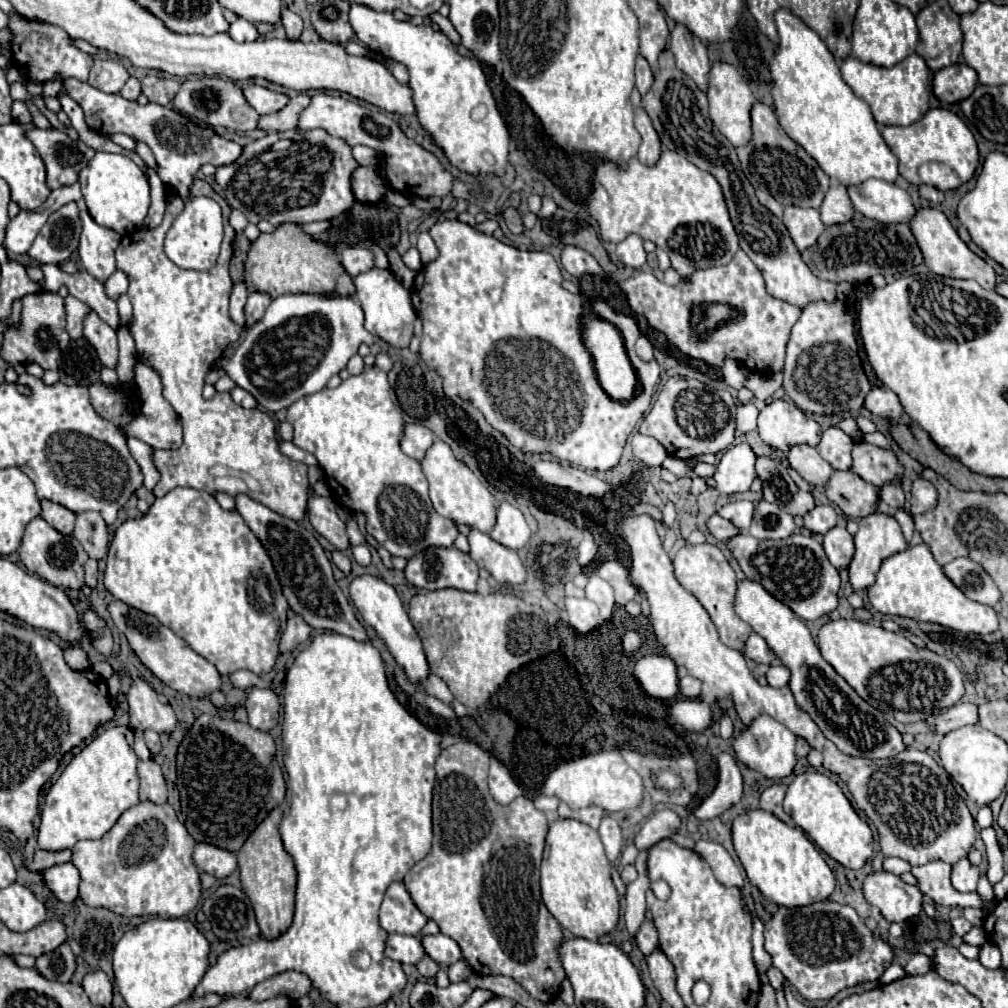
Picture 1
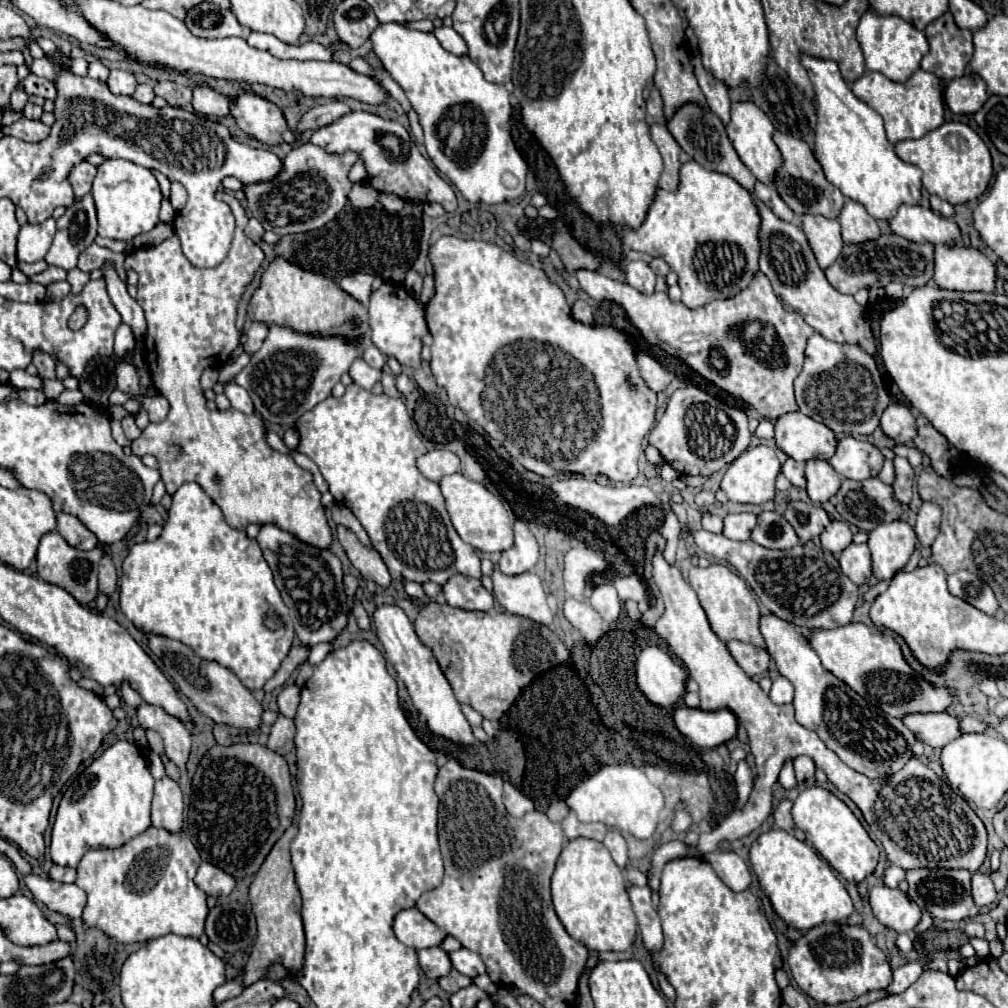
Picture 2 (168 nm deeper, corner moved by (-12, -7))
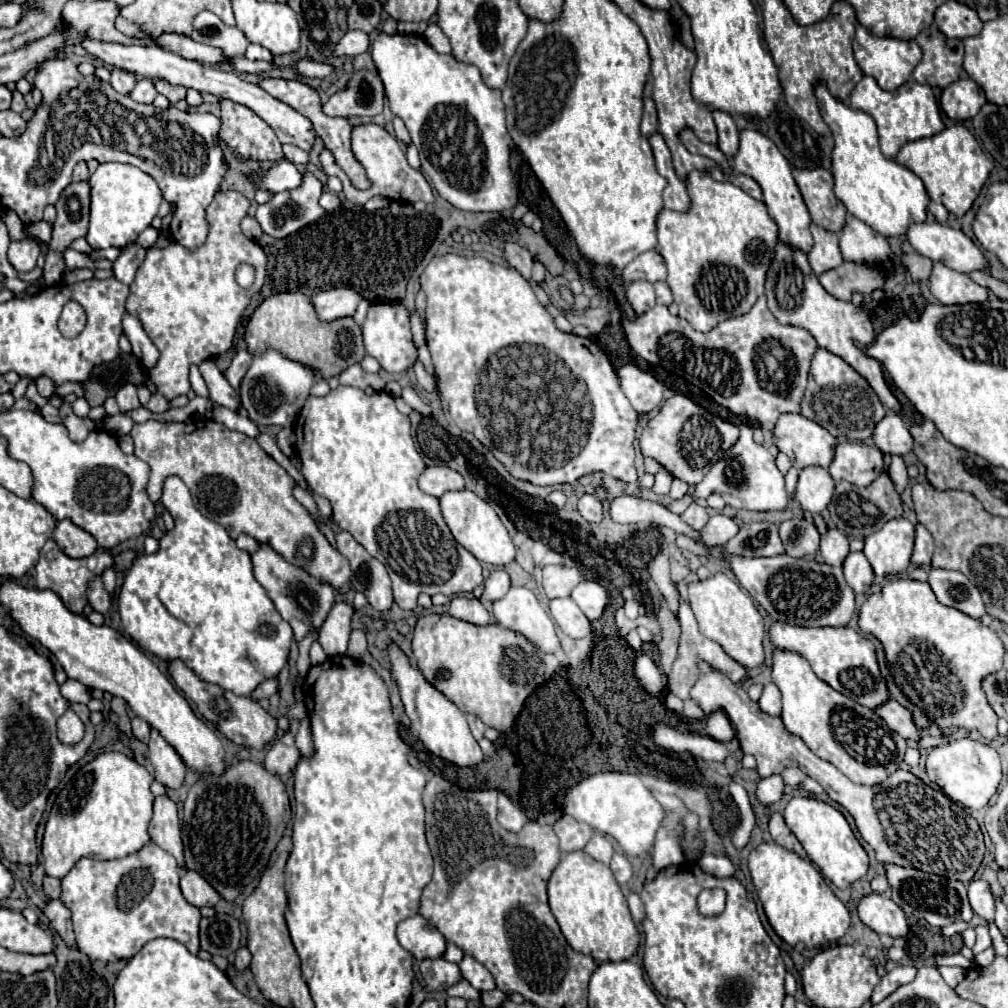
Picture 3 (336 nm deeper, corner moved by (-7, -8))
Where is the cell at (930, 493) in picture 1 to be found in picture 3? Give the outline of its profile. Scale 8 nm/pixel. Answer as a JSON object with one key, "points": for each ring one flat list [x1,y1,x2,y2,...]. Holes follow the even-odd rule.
{"points":[[923,524,915,526,915,546,913,546,913,556,911,562,915,566,923,566,931,562,931,554,933,554,933,538,927,532,927,528]]}

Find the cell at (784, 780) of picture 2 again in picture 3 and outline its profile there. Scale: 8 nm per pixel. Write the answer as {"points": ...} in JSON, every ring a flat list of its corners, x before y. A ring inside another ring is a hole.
{"points":[[769,776,757,784,757,798,763,804,773,804,783,796,785,782,781,776]]}

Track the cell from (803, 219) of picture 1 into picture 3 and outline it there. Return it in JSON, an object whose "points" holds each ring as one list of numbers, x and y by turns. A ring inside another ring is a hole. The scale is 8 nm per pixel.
{"points":[[811,222,811,234,813,234,813,246,809,252,809,264,813,272,819,276,825,270,837,268,843,262,843,256,839,250,839,234,829,232,813,222]]}

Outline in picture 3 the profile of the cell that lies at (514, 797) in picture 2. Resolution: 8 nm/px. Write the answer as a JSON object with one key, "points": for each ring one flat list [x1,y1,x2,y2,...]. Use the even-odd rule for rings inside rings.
{"points":[[499,792,499,816,497,816,497,820,503,828,509,828,511,832,519,832,529,822,525,812,515,802,511,802,503,792]]}

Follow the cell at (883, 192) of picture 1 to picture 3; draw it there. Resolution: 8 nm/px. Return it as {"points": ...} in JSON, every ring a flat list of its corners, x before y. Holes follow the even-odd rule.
{"points":[[919,222,911,224,907,230,909,244,933,262,943,262,945,266,969,274,985,266,983,252,967,238,961,230,939,222]]}

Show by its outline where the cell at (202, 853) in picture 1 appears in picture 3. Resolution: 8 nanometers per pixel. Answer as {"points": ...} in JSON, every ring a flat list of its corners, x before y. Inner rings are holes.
{"points":[[189,870,181,878,181,892,183,892,185,900,197,908,215,906,221,900,219,892,201,874,197,874,193,870]]}

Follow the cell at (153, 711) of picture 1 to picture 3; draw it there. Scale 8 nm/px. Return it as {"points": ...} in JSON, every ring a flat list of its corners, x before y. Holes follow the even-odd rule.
{"points":[[151,728,151,742,149,742,149,758,155,768,155,780,169,788,179,788,185,776,185,762,177,754,177,750,155,730]]}

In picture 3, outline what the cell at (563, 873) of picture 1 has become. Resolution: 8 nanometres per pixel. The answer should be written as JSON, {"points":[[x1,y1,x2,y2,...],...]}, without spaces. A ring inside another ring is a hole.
{"points":[[583,850,567,852,553,870,547,892,551,912,573,950,589,954,599,962,629,960,637,952,639,932,609,866,593,860]]}

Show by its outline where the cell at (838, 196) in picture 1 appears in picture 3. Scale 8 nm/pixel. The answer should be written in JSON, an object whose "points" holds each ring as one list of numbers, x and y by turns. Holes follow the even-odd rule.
{"points":[[847,214,845,226,839,234,839,248,843,258,853,262,887,264,893,258,887,238,869,228,853,214]]}

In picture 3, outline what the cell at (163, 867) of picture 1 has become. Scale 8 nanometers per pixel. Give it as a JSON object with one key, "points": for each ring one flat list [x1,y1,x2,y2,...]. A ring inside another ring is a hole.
{"points":[[151,840,127,858,81,858,61,880,61,900,73,912,79,950,93,960,115,962,135,956,149,940,173,938,197,954,201,912,181,894,179,880,185,872,187,866,179,866,169,852]]}

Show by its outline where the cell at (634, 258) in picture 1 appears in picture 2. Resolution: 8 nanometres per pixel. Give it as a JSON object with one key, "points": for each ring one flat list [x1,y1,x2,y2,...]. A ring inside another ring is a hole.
{"points":[[628,261,626,263,626,283,630,283,634,289,652,295,656,285,656,273,650,269,646,261]]}

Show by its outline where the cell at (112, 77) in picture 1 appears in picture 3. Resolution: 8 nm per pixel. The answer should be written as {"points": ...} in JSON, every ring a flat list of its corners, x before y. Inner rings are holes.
{"points":[[113,70,111,72,111,80,109,80,109,84,117,90,117,92,121,92,121,94,129,94,131,90,133,90,133,86,135,86,135,76,131,74,131,72,125,72,125,70]]}

